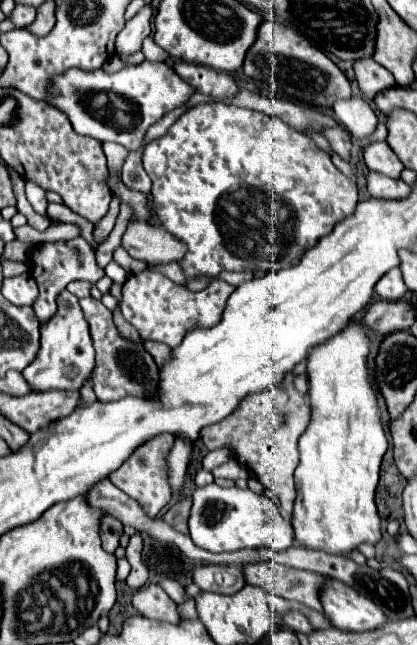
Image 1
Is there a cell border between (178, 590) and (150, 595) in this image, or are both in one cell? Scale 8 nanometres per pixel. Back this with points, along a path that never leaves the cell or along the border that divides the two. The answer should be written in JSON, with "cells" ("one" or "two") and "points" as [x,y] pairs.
{"cells":"two","points":[[159,583],[159,586],[161,586],[161,588],[178,605]]}

